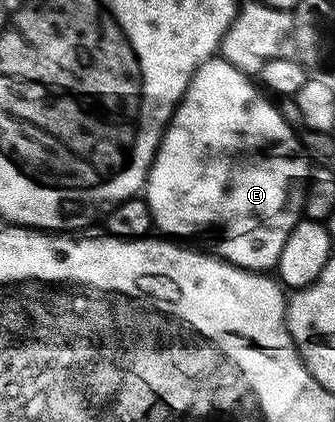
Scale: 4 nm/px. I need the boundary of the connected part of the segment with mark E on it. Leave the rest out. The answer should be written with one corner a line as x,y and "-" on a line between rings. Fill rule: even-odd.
217,59
204,61
191,78
189,89
161,137
149,177
145,179
143,199
154,225
165,231
162,233
185,238
181,236
202,232
221,240
220,255
230,264
246,270
273,270
293,227
302,219
311,164
305,161
296,134
268,100
270,97
231,61

